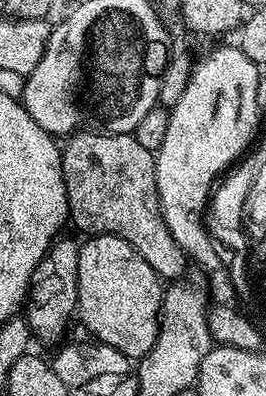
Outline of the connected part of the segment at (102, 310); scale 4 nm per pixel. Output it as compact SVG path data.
M98 233L90 236L86 241L89 242L84 242L79 251L76 316L79 321L81 317L86 331L89 332L86 334L92 340L101 341L107 347L115 347L115 351L130 359L143 358L147 355L147 351L151 351L151 347L155 347L155 339L159 335L163 296L162 278L157 276L151 263L147 263L147 259L143 259L143 255L139 255L135 247L131 247L131 243L115 235Z

